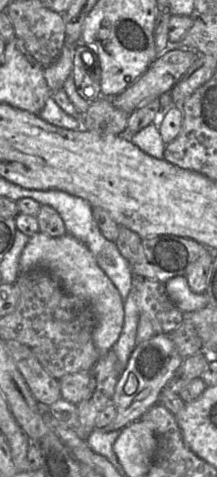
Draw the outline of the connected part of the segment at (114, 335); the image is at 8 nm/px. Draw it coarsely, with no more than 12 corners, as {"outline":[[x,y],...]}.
{"outline":[[65,233],[29,237],[19,274],[43,268],[95,317],[100,355],[124,321],[119,291],[87,246]]}

